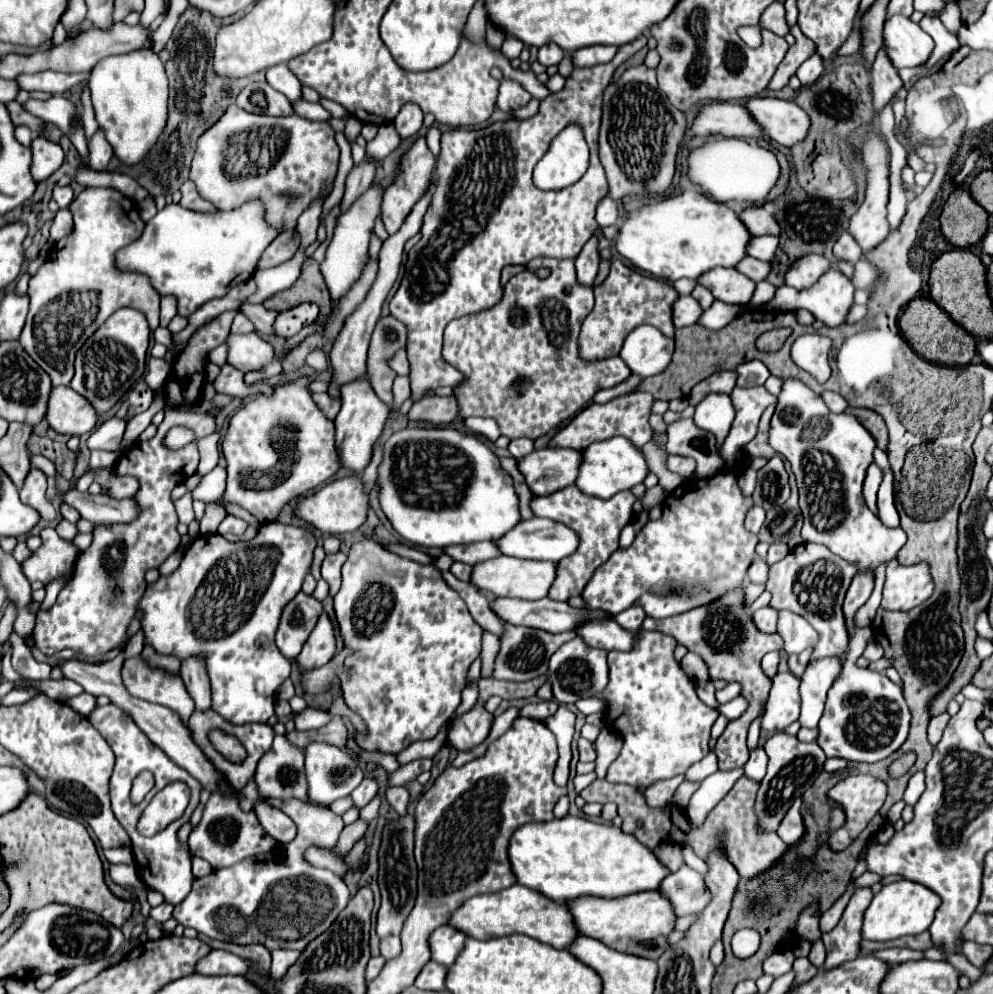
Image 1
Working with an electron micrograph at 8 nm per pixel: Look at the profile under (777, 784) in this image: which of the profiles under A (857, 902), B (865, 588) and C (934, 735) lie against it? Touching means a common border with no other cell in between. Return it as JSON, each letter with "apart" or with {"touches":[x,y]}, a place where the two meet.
{"A":"apart","B":{"touches":[821,749]},"C":"apart"}

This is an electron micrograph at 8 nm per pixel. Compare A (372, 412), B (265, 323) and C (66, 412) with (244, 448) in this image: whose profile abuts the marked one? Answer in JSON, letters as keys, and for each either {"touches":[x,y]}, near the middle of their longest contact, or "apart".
{"A":{"touches":[335,445]},"B":"apart","C":"apart"}

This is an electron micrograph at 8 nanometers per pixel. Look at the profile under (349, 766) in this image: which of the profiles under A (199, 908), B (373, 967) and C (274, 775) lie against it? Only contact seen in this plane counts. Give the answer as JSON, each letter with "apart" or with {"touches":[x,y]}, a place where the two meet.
{"A":{"touches":[329,805]},"B":"apart","C":{"touches":[305,775]}}

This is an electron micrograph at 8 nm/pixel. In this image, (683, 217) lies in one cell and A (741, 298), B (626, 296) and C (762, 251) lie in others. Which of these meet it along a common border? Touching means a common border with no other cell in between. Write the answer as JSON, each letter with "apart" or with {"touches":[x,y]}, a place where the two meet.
{"A":{"touches":[713,268]},"B":{"touches":[653,276]},"C":{"touches":[746,246]}}

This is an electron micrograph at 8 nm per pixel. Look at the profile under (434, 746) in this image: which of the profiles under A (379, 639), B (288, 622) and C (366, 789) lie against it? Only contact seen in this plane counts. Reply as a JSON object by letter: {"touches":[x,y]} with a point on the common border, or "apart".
{"A":{"touches":[420,740]},"B":"apart","C":"apart"}

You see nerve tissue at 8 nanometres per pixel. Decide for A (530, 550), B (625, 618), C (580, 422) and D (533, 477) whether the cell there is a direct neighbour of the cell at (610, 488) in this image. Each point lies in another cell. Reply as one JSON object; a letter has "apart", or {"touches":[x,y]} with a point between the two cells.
{"A":"apart","B":"apart","C":{"touches":[613,436]},"D":{"touches":[577,468]}}

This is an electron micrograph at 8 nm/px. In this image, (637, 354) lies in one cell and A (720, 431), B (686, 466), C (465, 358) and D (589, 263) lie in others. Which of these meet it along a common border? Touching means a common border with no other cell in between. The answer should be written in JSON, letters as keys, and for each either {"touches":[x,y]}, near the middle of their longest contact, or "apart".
{"A":"apart","B":"apart","C":{"touches":[625,363]},"D":"apart"}

